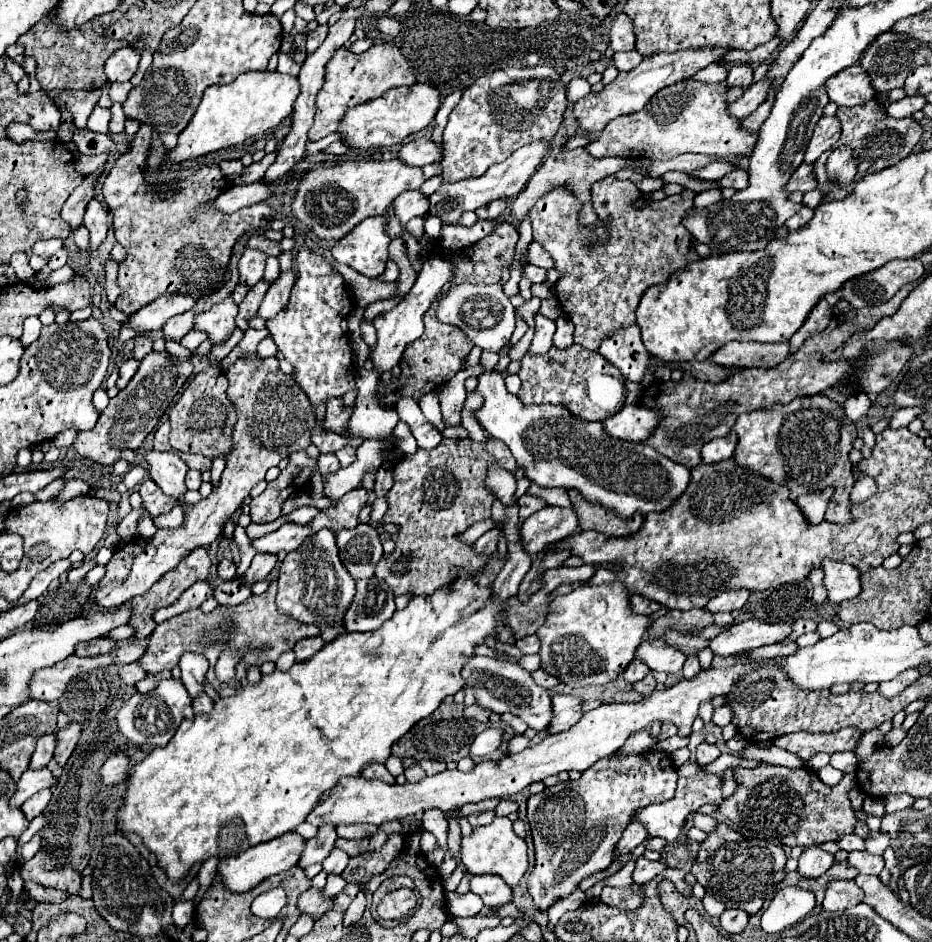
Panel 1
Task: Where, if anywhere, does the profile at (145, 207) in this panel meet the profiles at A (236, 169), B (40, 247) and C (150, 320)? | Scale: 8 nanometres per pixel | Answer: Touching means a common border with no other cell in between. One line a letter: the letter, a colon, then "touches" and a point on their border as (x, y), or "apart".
A: touches (223, 171)
B: apart
C: touches (161, 295)

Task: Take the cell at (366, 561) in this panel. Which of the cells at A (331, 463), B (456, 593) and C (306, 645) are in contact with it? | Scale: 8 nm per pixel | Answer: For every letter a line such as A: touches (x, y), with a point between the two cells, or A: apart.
A: apart
B: apart
C: apart

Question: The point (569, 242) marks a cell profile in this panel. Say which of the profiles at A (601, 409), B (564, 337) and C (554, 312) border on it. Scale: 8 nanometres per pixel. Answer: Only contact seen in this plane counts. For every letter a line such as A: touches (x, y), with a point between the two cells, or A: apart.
A: touches (584, 347)
B: touches (571, 324)
C: touches (560, 305)

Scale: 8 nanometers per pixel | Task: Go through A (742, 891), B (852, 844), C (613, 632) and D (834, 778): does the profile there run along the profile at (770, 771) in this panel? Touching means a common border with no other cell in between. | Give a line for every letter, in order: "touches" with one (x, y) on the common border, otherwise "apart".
A: touches (751, 836)
B: touches (843, 835)
C: apart
D: touches (824, 782)

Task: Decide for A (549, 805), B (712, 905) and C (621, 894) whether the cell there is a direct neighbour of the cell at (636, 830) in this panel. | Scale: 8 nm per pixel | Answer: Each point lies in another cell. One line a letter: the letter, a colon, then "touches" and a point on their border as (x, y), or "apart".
A: touches (621, 835)
B: apart
C: apart

